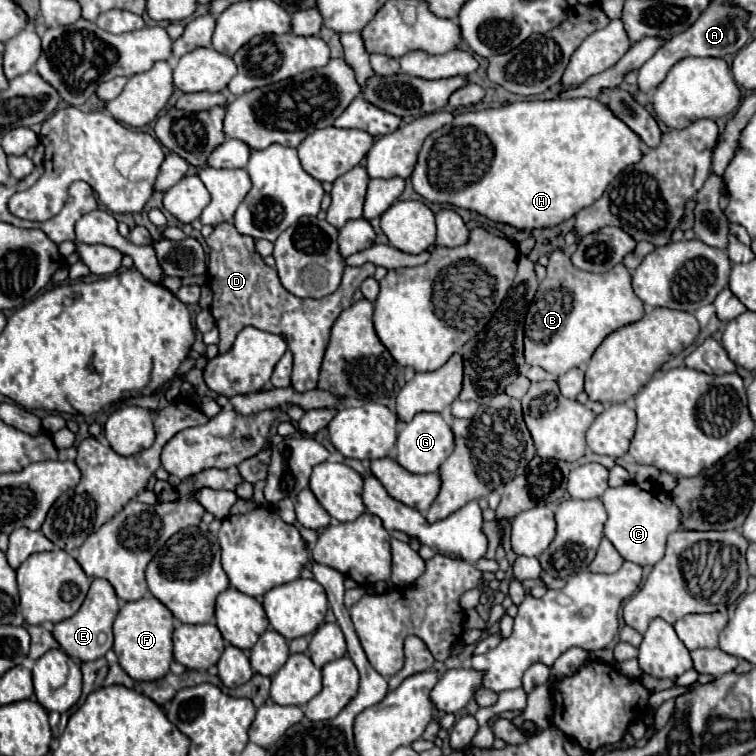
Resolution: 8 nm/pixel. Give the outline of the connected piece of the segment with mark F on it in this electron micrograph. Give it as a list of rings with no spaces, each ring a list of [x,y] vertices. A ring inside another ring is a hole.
[[[144,595],[138,601],[124,603],[114,621],[114,653],[118,655],[120,667],[134,681],[156,681],[170,671],[172,657],[172,613],[152,595]]]

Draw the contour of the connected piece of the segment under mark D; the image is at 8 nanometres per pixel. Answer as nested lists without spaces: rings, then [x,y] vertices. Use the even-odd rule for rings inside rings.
[[[234,223],[216,225],[212,235],[206,239],[206,245],[208,245],[208,277],[210,277],[208,283],[214,295],[210,311],[220,331],[220,343],[218,343],[220,353],[226,353],[232,347],[236,335],[248,325],[262,331],[284,335],[288,349],[294,355],[292,389],[296,389],[298,393],[316,389],[318,371],[328,345],[330,329],[338,319],[338,315],[352,305],[354,291],[360,287],[364,279],[374,275],[376,267],[372,263],[366,263],[362,267],[346,267],[344,279],[332,295],[324,299],[300,299],[280,285],[278,273],[272,267],[268,267],[256,253],[254,239],[240,235]]]

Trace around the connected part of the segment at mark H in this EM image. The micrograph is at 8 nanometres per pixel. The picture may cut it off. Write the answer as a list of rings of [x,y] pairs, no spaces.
[[[552,99],[552,101],[522,101],[522,103],[510,103],[498,109],[486,109],[486,111],[470,111],[470,113],[462,113],[456,115],[454,121],[450,125],[444,125],[442,129],[430,133],[418,153],[418,163],[414,167],[414,173],[410,177],[412,187],[418,195],[422,195],[426,201],[430,203],[438,203],[438,205],[454,205],[454,207],[462,207],[468,211],[476,211],[496,223],[506,223],[512,225],[514,229],[520,231],[534,231],[534,229],[548,229],[548,227],[556,227],[564,221],[568,221],[570,217],[574,217],[580,209],[592,205],[594,201],[598,201],[602,197],[602,193],[606,191],[606,187],[612,183],[612,179],[628,165],[638,163],[642,157],[642,149],[640,149],[642,141],[638,139],[638,135],[634,131],[630,131],[618,117],[612,115],[612,111],[598,99]]]

